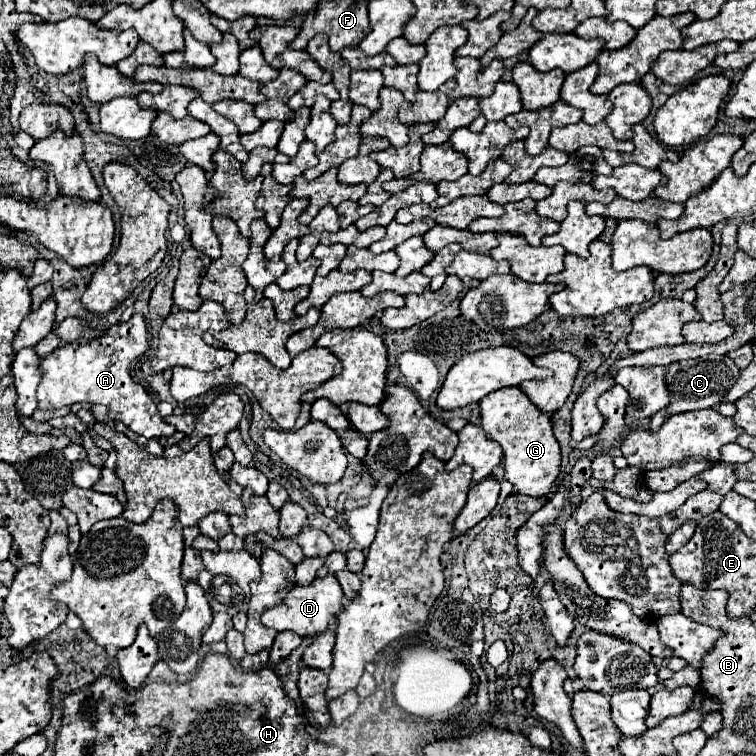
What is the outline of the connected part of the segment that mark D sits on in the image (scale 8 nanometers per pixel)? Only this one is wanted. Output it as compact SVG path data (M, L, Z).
M326 574L324 578L316 578L308 586L294 586L280 604L266 608L262 612L262 624L276 628L278 632L292 630L298 636L318 636L324 630L328 630L328 620L332 616L338 616L338 612L342 612L342 598L344 598L344 594L342 594L342 588L340 588L336 576Z

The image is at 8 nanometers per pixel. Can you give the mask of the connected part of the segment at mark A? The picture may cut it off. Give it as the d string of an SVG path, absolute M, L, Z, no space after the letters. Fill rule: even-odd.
M134 314L128 322L110 326L110 330L104 336L94 338L94 340L90 340L86 344L64 344L64 346L58 346L54 352L50 352L46 358L42 358L42 364L40 364L44 374L42 374L42 380L40 380L40 386L38 386L38 408L54 410L54 408L72 406L76 402L104 404L104 406L110 408L110 418L124 422L134 434L140 434L144 438L172 436L176 432L176 428L162 420L154 400L148 394L148 390L144 386L136 384L132 380L132 376L130 376L130 362L136 356L144 354L146 350L148 350L148 330L144 328L144 314Z

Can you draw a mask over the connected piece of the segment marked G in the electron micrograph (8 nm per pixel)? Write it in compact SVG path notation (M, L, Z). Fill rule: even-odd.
M502 388L480 400L486 436L504 448L506 480L526 496L546 496L560 474L560 446L552 432L550 416L538 410L520 388Z

